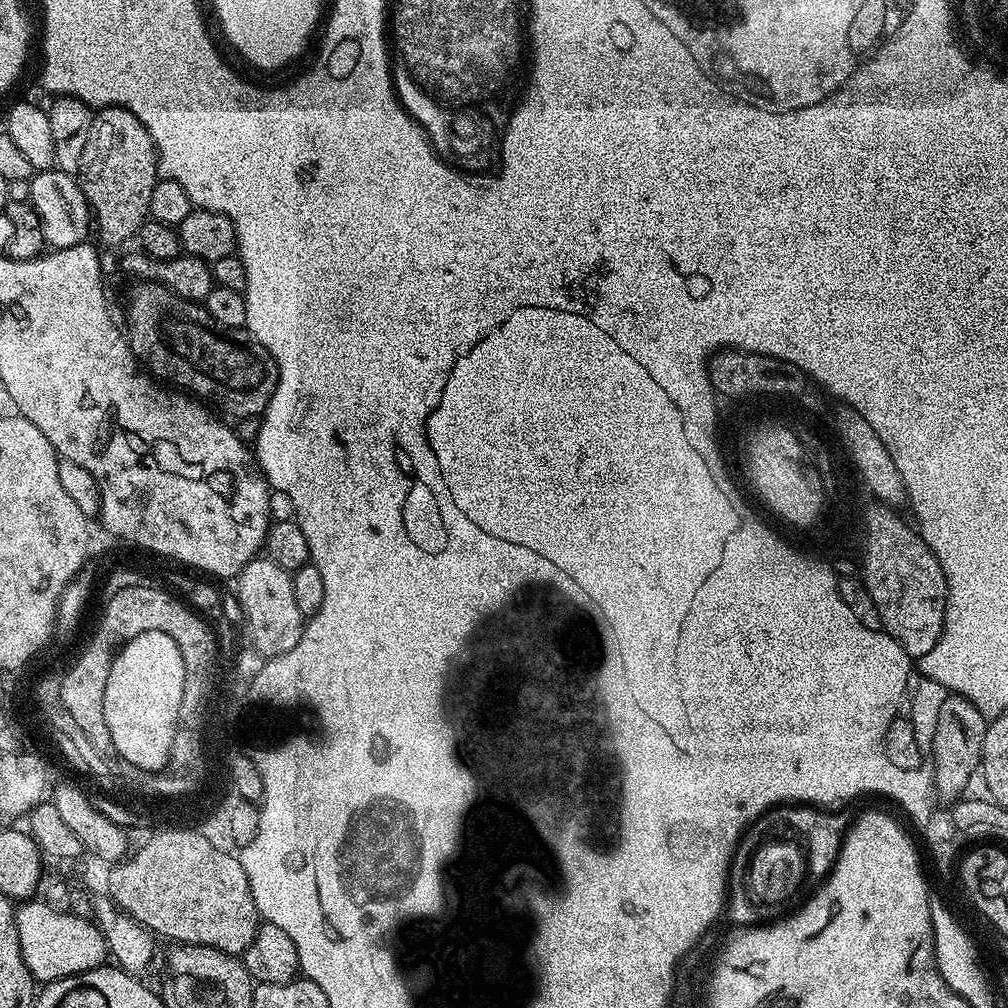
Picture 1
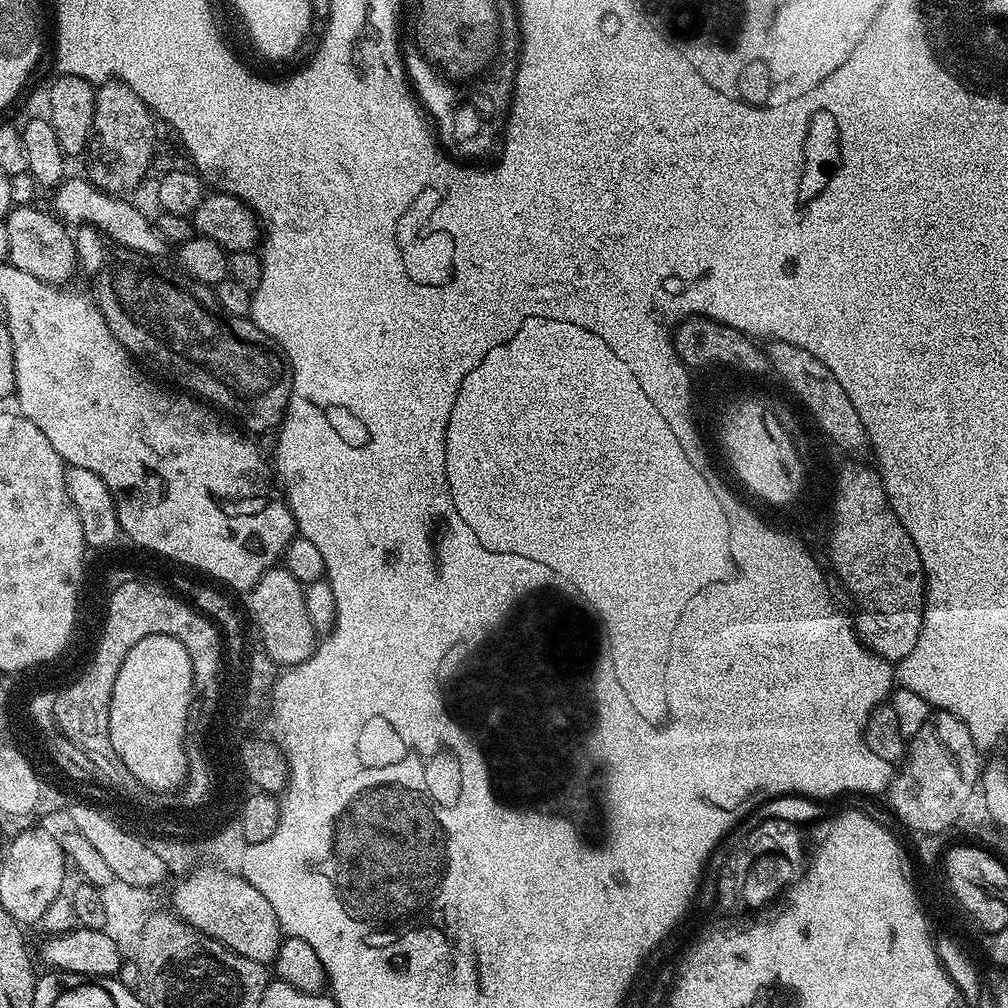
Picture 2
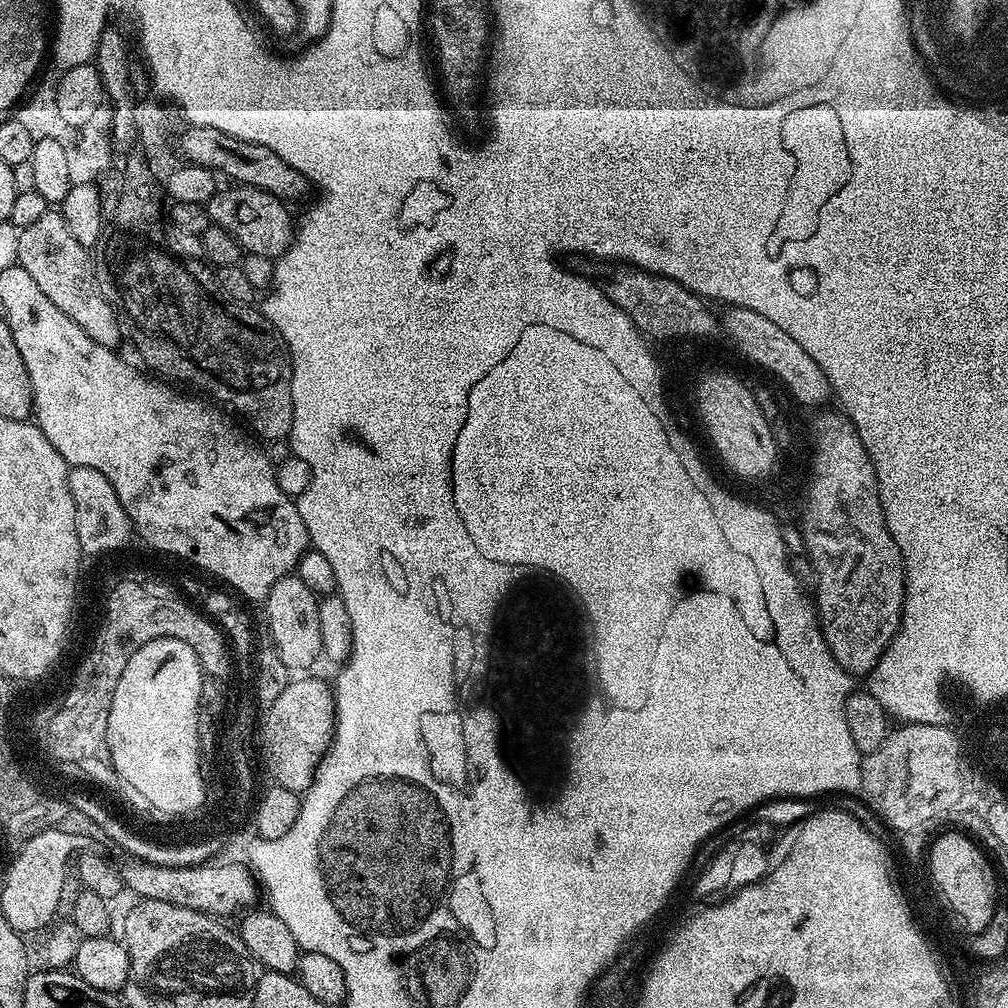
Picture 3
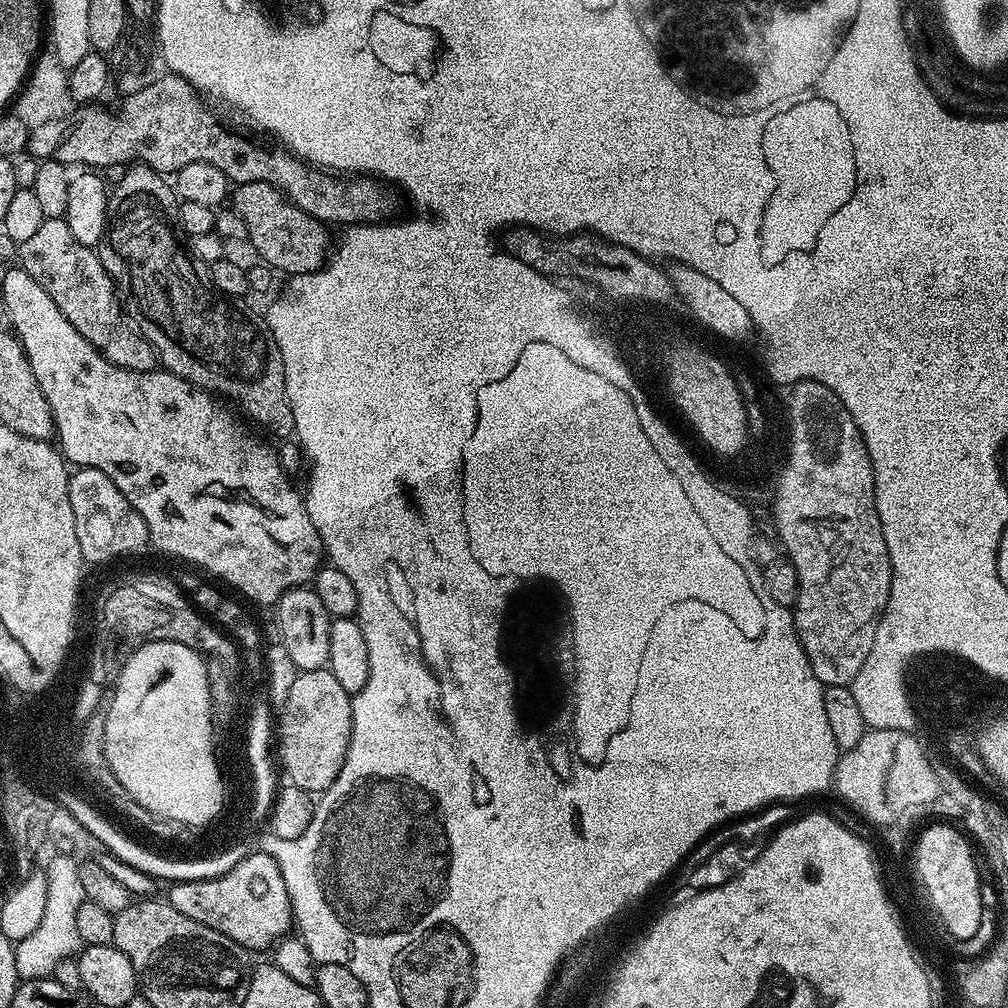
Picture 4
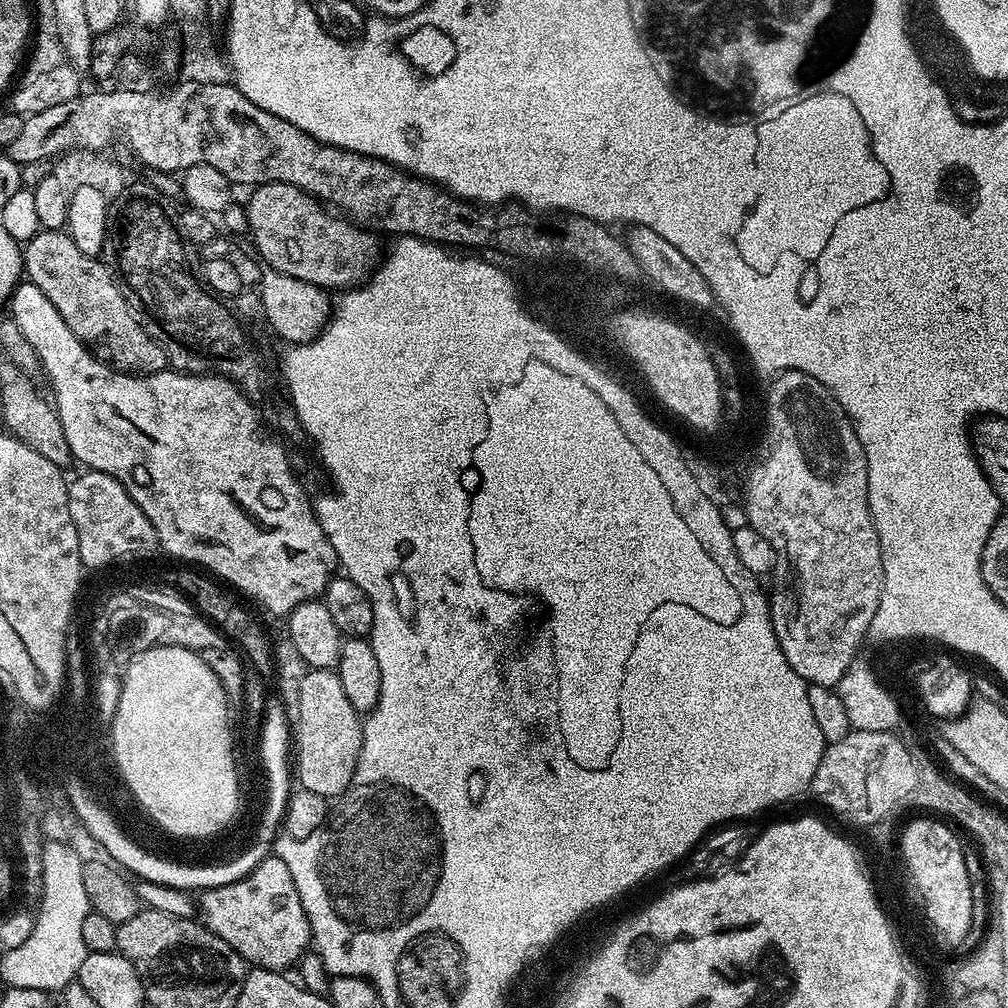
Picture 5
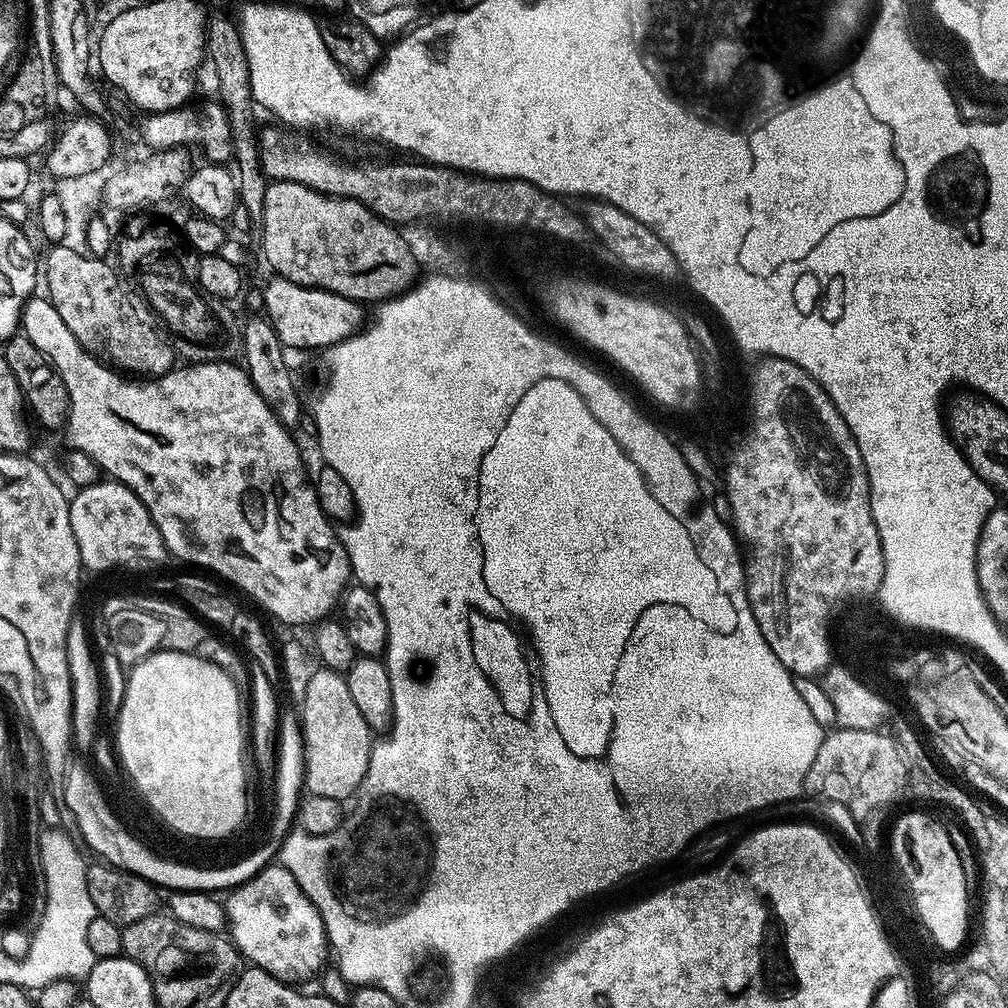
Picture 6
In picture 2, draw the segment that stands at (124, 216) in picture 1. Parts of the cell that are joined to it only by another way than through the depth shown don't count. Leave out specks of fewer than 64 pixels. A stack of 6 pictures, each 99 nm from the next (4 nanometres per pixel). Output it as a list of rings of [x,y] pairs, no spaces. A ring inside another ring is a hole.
[[[108,80],[96,89],[94,122],[88,135],[87,179],[109,194],[132,194],[144,180],[152,164],[152,151],[156,148],[154,113],[130,86],[120,80]]]

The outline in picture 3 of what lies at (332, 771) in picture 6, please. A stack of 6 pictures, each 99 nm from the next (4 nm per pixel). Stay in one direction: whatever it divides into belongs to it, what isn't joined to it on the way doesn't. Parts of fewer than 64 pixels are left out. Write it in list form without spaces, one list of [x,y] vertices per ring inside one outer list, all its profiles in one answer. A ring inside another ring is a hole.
[[[308,676],[305,680],[289,679],[286,690],[274,698],[272,704],[263,709],[258,720],[258,745],[264,750],[264,760],[276,774],[280,786],[286,790],[303,794],[312,785],[316,777],[316,768],[320,760],[328,753],[328,747],[332,745],[332,734],[336,730],[336,698],[333,689],[324,680],[315,680]]]

